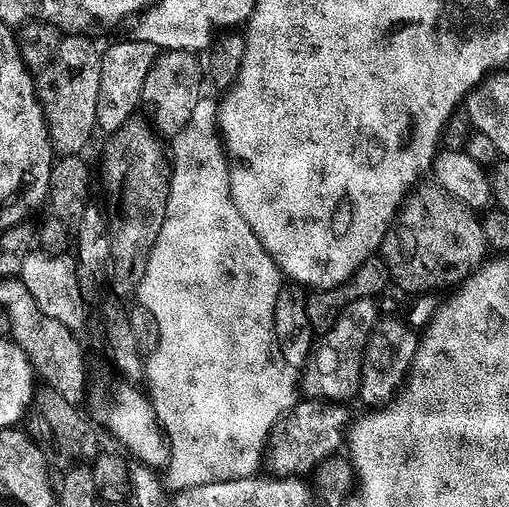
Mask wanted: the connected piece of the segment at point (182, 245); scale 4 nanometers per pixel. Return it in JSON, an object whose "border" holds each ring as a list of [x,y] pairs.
{"border":[[[204,95],[197,96],[190,107],[190,119],[186,119],[186,127],[182,127],[182,131],[178,131],[178,135],[171,138],[170,145],[172,145],[173,155],[180,158],[173,163],[172,173],[170,169],[170,176],[166,181],[164,218],[158,237],[154,239],[154,247],[146,263],[146,271],[142,275],[138,303],[146,307],[146,311],[154,315],[154,323],[158,323],[158,343],[154,351],[146,357],[146,393],[150,398],[152,410],[156,413],[156,419],[160,422],[160,428],[168,439],[170,463],[166,470],[167,488],[179,491],[206,483],[218,483],[259,474],[266,457],[268,432],[272,430],[272,424],[296,404],[302,389],[302,377],[293,365],[288,365],[286,359],[282,359],[282,351],[278,351],[278,343],[274,335],[274,302],[278,299],[278,291],[282,287],[282,274],[280,268],[274,263],[274,259],[266,251],[266,247],[258,243],[258,235],[250,231],[250,223],[242,219],[242,211],[234,207],[234,199],[230,195],[228,154],[224,152],[224,143],[220,136],[220,114],[217,102],[211,101]]]}

